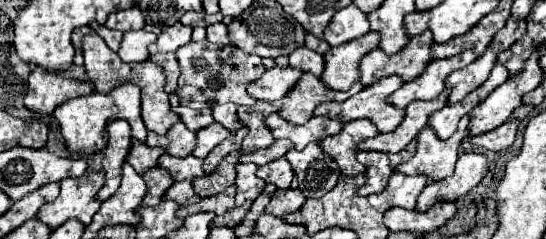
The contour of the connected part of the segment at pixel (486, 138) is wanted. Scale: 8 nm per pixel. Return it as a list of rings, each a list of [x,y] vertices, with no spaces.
[[[521,106],[505,124],[501,124],[499,128],[495,128],[493,132],[485,132],[481,136],[473,136],[469,138],[469,142],[473,146],[481,146],[481,148],[487,148],[487,150],[493,150],[493,152],[499,152],[499,150],[505,150],[509,148],[513,142],[515,142],[515,132],[517,132],[517,126],[521,124],[521,120],[529,114],[529,106]]]

